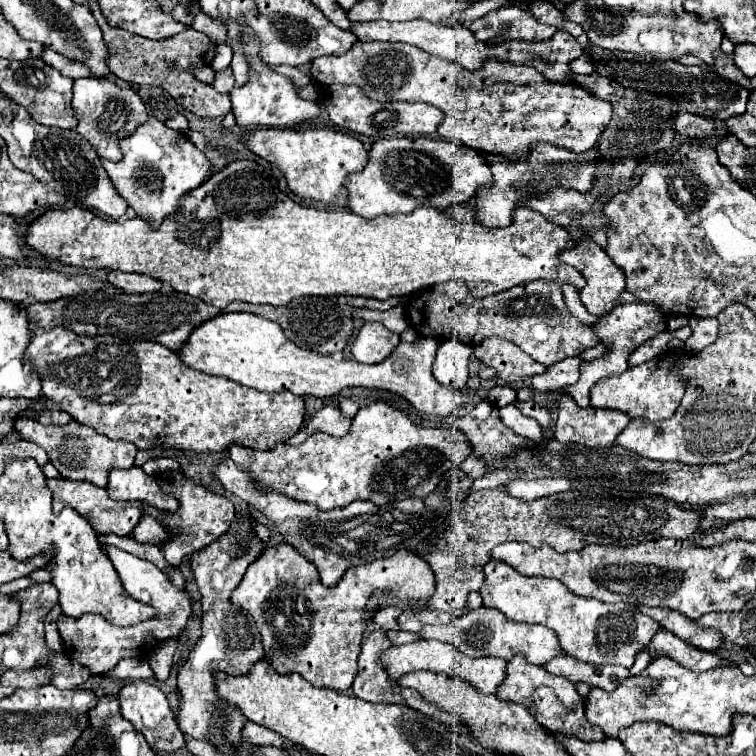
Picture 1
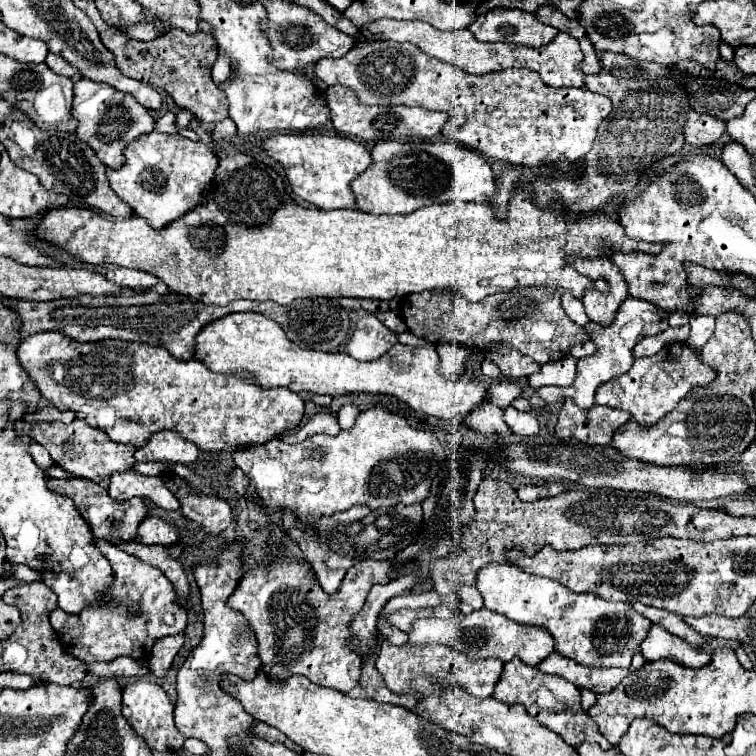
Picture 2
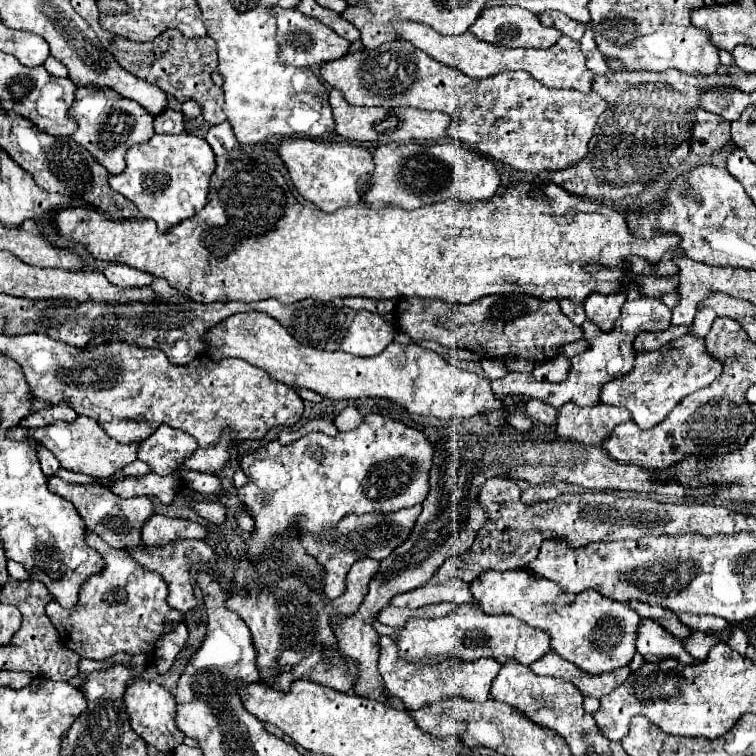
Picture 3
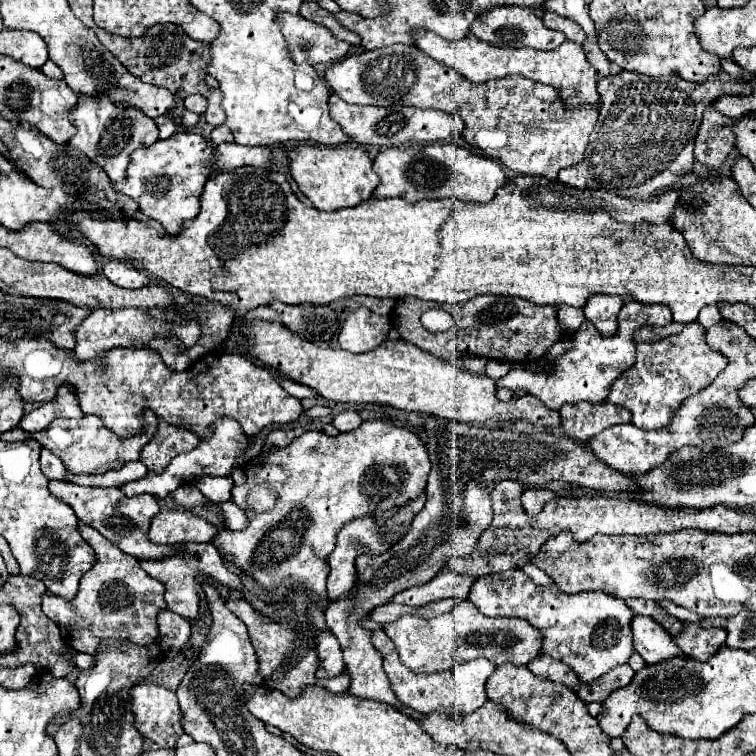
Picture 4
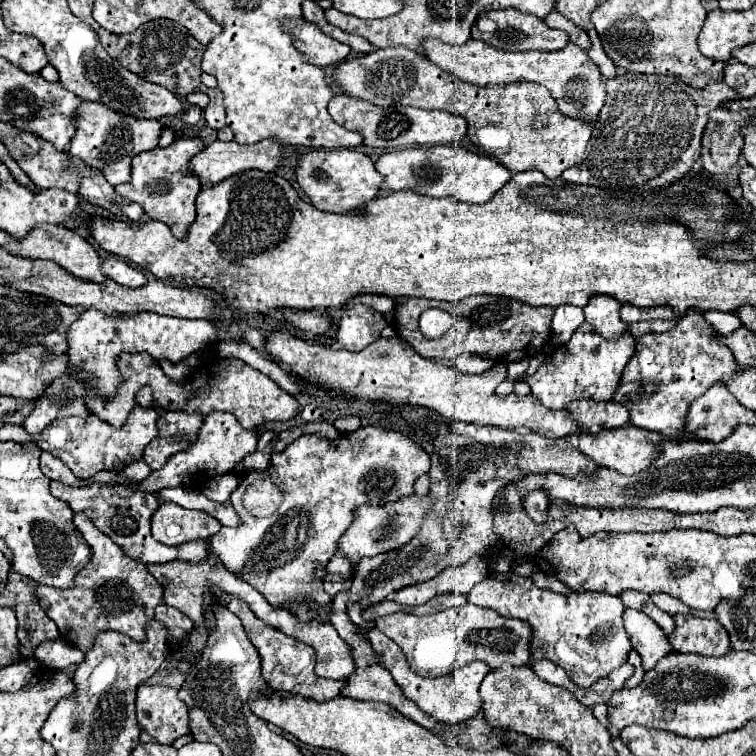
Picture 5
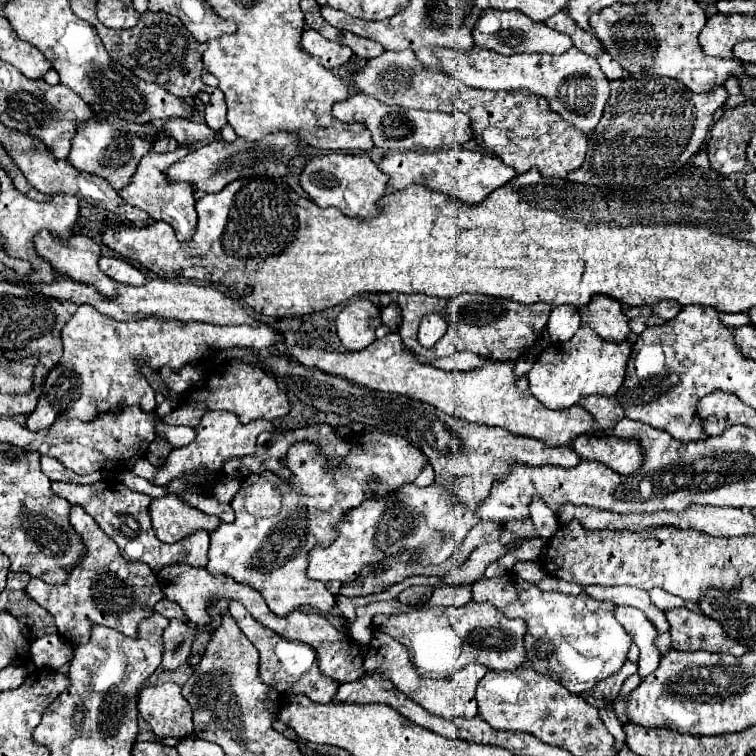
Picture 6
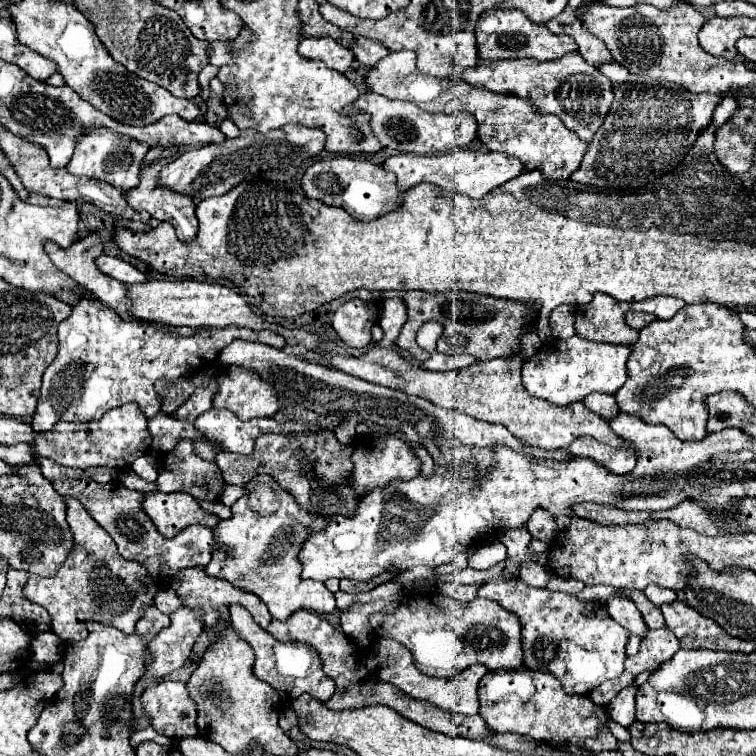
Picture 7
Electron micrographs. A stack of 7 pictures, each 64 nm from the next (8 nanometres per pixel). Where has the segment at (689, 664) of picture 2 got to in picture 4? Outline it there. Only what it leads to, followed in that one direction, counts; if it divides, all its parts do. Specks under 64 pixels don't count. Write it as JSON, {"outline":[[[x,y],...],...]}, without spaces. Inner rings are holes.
{"outline":[[[634,616],[632,634],[634,650],[646,660],[646,664],[656,664],[672,656],[684,656],[676,640],[668,636],[668,632],[664,632],[664,628],[660,628],[660,624],[656,624],[656,620],[648,616]]]}

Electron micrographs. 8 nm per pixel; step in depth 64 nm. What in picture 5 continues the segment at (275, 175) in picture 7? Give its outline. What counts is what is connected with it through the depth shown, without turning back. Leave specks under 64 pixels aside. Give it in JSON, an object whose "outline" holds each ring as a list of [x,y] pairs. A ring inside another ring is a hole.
{"outline":[[[214,140],[212,144],[208,144],[198,156],[192,158],[190,166],[192,172],[196,172],[202,180],[202,186],[214,186],[224,178],[230,178],[242,170],[248,168],[256,168],[256,170],[264,170],[264,172],[274,172],[280,162],[282,162],[282,150],[284,146],[278,144],[276,140],[264,140],[260,144],[252,144],[252,146],[242,146],[238,142],[222,142],[222,140]]]}

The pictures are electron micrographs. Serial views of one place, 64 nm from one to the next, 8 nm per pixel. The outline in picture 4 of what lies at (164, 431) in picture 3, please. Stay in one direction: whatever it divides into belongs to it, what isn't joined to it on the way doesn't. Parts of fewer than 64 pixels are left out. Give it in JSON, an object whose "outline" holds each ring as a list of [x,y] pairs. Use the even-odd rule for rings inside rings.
{"outline":[[[160,420],[156,434],[140,452],[140,462],[144,462],[150,472],[160,474],[164,472],[164,468],[170,464],[174,456],[194,450],[198,442],[200,438],[190,430],[170,426]]]}

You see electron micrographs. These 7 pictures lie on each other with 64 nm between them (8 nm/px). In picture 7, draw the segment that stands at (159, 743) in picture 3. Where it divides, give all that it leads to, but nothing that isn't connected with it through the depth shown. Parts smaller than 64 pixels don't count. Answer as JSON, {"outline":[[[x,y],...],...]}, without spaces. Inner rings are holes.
{"outline":[[[162,680],[142,692],[142,710],[150,718],[150,726],[168,738],[186,738],[186,736],[196,736],[196,704],[188,696],[188,690],[182,682],[172,682],[172,680]]]}

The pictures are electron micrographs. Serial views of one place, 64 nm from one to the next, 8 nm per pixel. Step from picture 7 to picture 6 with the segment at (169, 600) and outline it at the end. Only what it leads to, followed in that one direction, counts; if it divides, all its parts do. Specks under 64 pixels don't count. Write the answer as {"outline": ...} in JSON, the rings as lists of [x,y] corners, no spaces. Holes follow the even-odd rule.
{"outline":[[[160,600],[160,602],[156,604],[156,612],[158,612],[158,614],[162,614],[164,618],[168,618],[168,620],[180,620],[180,622],[188,620],[188,618],[184,616],[182,608],[178,608],[178,606],[176,606],[176,602],[168,602],[168,600]]]}

